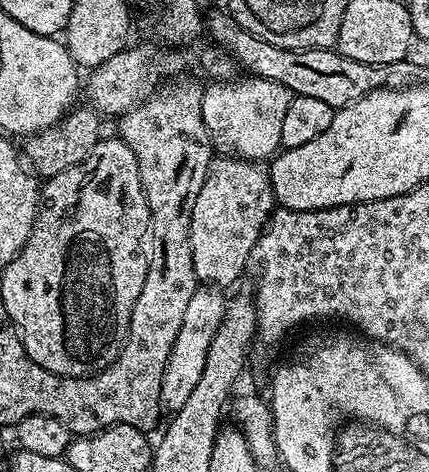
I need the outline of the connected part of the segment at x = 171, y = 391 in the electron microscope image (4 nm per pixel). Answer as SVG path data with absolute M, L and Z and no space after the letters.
M202 284L192 296L192 300L188 300L184 321L180 323L180 333L176 336L176 344L172 344L172 352L166 361L160 384L163 411L173 412L184 408L188 396L192 396L192 388L196 388L200 372L204 372L204 360L208 360L208 347L212 344L212 336L216 336L216 328L220 328L220 320L224 320L228 298L222 294L225 293L221 289Z

